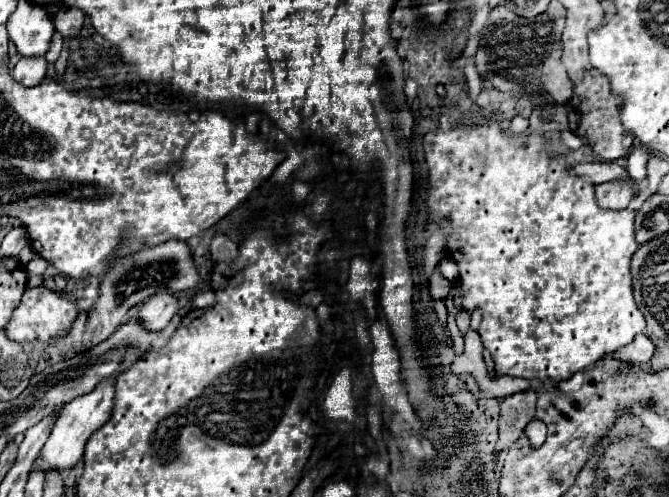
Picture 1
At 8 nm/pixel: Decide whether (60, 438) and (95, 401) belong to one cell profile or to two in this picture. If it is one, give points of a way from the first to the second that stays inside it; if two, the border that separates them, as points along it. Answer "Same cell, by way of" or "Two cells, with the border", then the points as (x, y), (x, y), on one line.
Same cell, by way of (63, 423)

